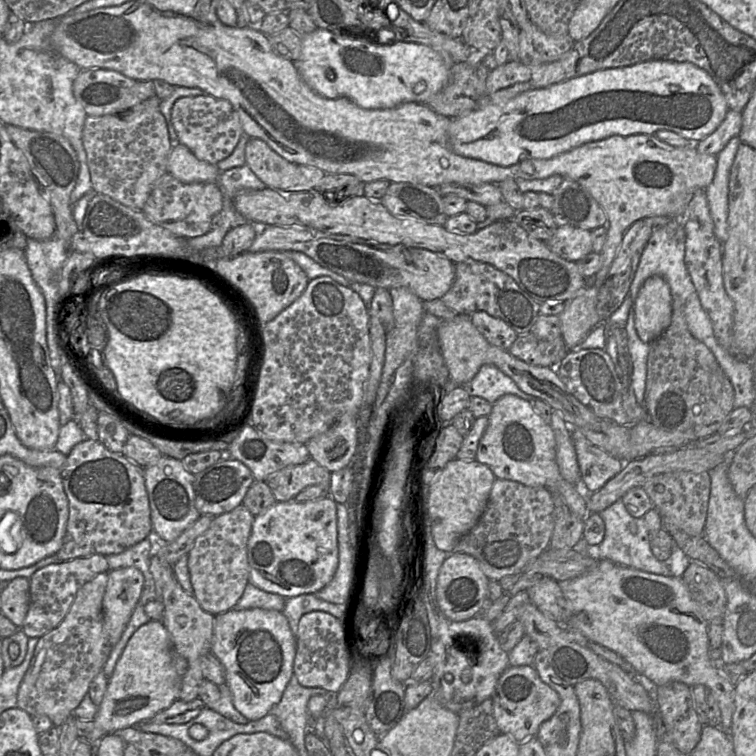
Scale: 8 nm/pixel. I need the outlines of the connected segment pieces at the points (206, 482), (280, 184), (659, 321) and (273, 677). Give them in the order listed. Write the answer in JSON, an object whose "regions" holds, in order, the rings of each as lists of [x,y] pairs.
{"regions":[[[[221,459],[194,475],[195,506],[200,515],[218,516],[232,511],[255,482],[240,460]]],[[[259,138],[247,142],[245,161],[266,187],[276,190],[315,189],[326,174],[317,167],[284,159]]],[[[660,276],[645,280],[634,301],[634,322],[639,338],[651,343],[670,325],[672,294],[668,283]]],[[[233,608],[215,615],[211,651],[225,669],[225,684],[232,693],[234,707],[249,721],[265,717],[281,701],[293,675],[296,654],[296,639],[283,612],[262,608]]]]}

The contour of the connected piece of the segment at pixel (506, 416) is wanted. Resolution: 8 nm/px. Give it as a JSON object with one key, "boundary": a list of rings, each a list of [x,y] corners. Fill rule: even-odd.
{"boundary":[[[505,394],[493,404],[488,419],[477,449],[478,462],[487,465],[496,478],[559,492],[570,511],[582,519],[592,513],[588,508],[590,491],[583,483],[581,488],[562,477],[556,461],[556,442],[551,425],[543,420],[528,400]]]}

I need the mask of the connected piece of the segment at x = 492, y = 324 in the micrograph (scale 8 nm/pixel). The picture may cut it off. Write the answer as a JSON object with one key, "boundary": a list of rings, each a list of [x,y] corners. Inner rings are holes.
{"boundary":[[[476,311],[470,315],[470,318],[488,342],[503,350],[508,351],[518,336],[506,322],[485,311]]]}

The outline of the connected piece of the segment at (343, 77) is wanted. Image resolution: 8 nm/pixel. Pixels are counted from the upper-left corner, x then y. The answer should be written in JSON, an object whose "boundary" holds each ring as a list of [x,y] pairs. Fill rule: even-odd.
{"boundary":[[[319,27],[301,37],[301,56],[294,64],[305,83],[325,98],[348,98],[364,109],[393,108],[407,102],[426,103],[450,77],[452,65],[439,52],[424,44],[404,41],[379,44],[370,36],[349,36]]]}

